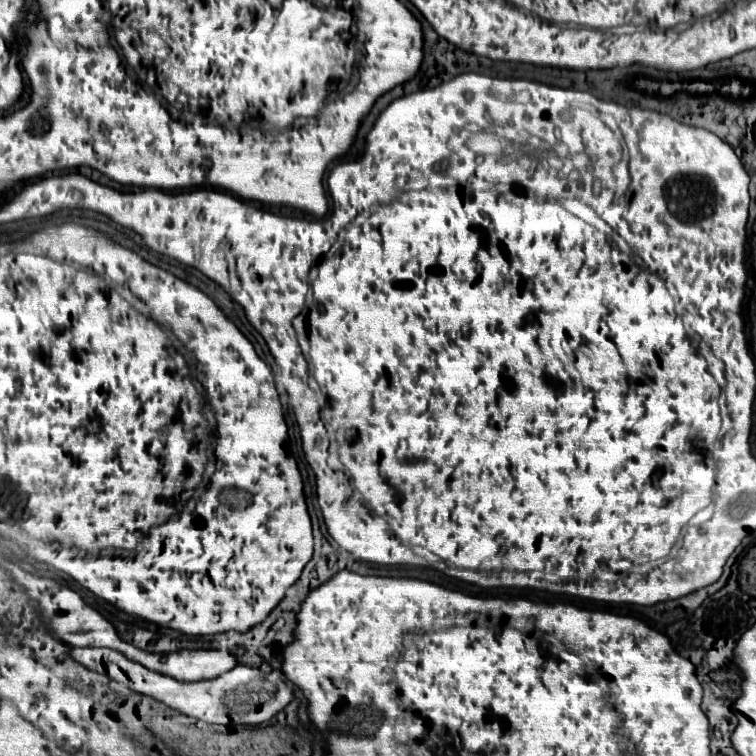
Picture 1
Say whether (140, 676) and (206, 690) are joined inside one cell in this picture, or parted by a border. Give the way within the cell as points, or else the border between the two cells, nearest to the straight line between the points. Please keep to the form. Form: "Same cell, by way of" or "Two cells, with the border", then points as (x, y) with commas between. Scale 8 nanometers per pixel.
Same cell, by way of (139, 685)

